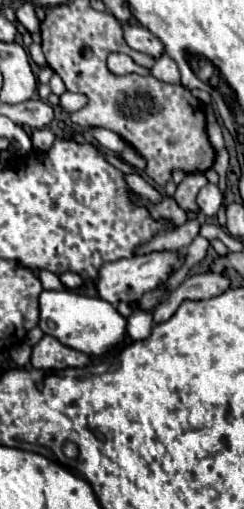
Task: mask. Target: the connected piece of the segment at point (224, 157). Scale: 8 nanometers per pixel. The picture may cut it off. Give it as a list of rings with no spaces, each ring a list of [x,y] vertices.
[[[218,151],[218,153],[216,153],[214,169],[218,171],[219,175],[218,187],[220,187],[220,190],[224,193],[227,187],[226,169],[228,169],[228,151]]]

